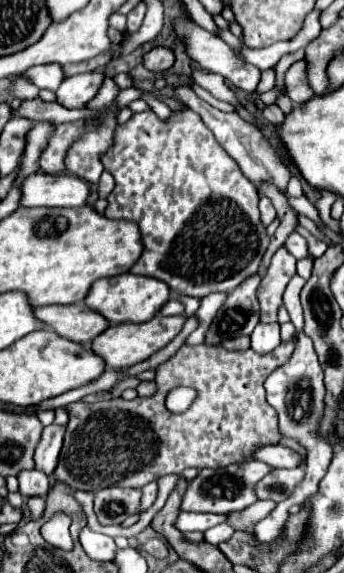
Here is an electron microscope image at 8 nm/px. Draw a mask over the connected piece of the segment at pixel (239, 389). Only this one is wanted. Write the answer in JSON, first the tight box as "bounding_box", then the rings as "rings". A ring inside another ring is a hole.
{"bounding_box":[54,340,294,492],"rings":[[[294,340],[288,342],[288,344],[280,344],[274,352],[270,354],[256,354],[252,350],[246,350],[246,352],[230,352],[222,346],[204,346],[204,344],[198,344],[198,346],[182,346],[170,360],[166,360],[164,364],[160,364],[156,368],[156,392],[148,398],[134,398],[130,402],[124,402],[122,398],[114,398],[114,400],[108,400],[108,402],[96,402],[96,404],[84,404],[84,402],[74,402],[68,408],[68,426],[66,426],[66,436],[64,436],[64,448],[62,448],[62,454],[60,454],[60,462],[56,466],[56,472],[54,476],[58,480],[62,480],[64,484],[68,484],[72,490],[90,490],[90,492],[98,492],[102,488],[108,488],[108,486],[122,486],[122,488],[142,488],[144,484],[152,482],[152,480],[158,480],[160,476],[164,474],[182,474],[184,468],[220,468],[220,466],[230,466],[230,464],[238,464],[238,462],[246,462],[248,458],[254,456],[254,450],[258,450],[258,446],[272,446],[272,444],[278,444],[280,442],[280,432],[278,432],[278,422],[276,422],[276,410],[266,402],[266,388],[264,388],[264,380],[274,372],[274,368],[282,366],[288,362],[290,354],[294,350]],[[180,386],[190,386],[194,388],[198,394],[196,394],[196,400],[192,402],[192,406],[182,412],[182,414],[174,414],[166,408],[166,396],[170,390],[174,388],[180,388]]]}

